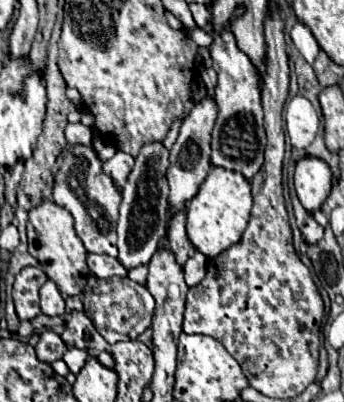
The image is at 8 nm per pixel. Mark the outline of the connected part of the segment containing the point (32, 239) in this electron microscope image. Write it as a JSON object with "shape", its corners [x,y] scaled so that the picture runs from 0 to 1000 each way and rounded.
{"shape":[[[142,493],[125,498],[119,512],[96,517],[84,527],[84,552],[102,572],[78,572],[84,592],[84,632],[113,647],[125,662],[125,677],[166,706],[183,736],[224,736],[241,726],[259,697],[259,667],[253,667],[253,622],[241,602],[224,592],[212,567],[212,542],[195,522],[154,507]]]}

